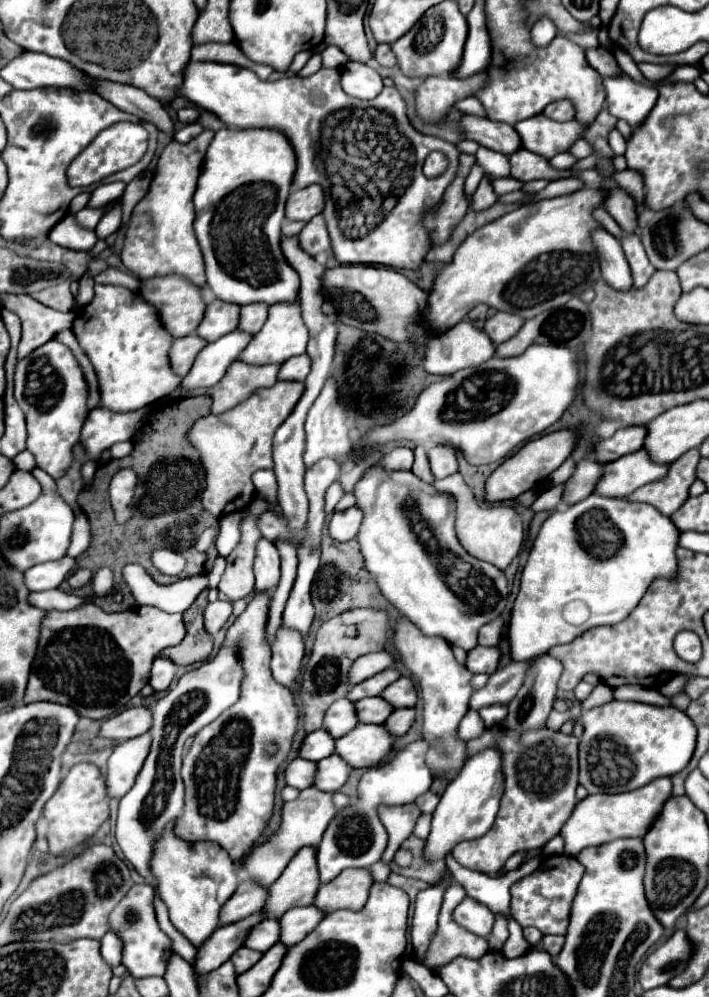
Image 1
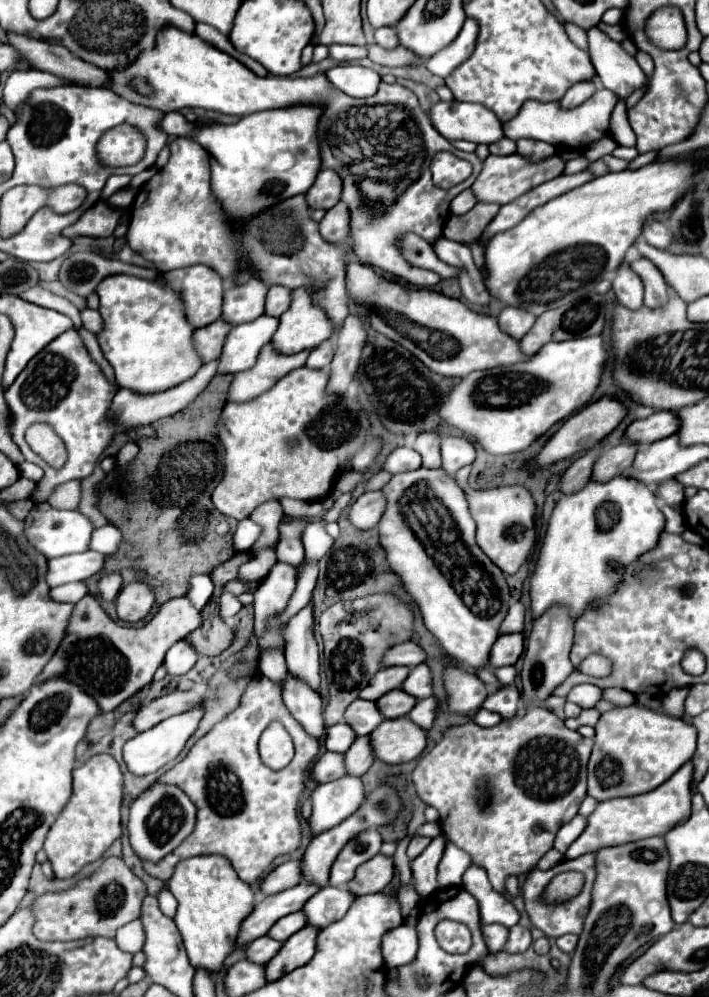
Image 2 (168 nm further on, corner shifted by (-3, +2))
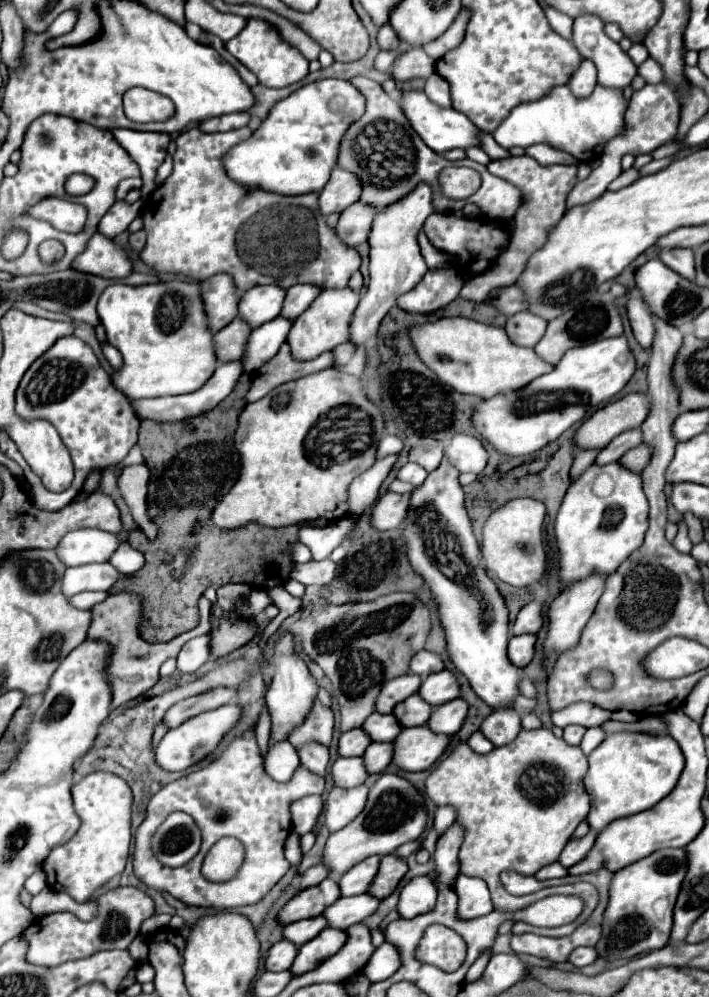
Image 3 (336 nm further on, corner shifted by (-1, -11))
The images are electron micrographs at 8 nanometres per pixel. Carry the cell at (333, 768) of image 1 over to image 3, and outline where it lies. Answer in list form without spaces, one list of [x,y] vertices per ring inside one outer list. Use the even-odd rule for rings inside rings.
[[[372,742],[366,750],[364,766],[368,774],[380,774],[392,760],[392,744],[390,742]]]

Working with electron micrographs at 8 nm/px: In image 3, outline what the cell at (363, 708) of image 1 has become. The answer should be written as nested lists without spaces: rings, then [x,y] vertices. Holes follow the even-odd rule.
[[[410,696],[404,702],[396,704],[396,710],[392,710],[392,714],[398,718],[400,726],[422,726],[428,716],[430,716],[432,708],[420,698],[420,696]]]

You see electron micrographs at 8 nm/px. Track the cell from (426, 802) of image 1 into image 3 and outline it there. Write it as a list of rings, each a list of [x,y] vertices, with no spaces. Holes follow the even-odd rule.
[[[448,806],[438,808],[434,812],[434,830],[438,834],[444,834],[444,830],[448,830],[448,826],[452,826],[454,818],[456,818],[456,812],[452,808],[448,808]]]

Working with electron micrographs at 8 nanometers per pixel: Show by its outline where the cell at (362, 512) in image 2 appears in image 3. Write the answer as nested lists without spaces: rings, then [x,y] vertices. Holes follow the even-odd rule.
[[[386,492],[382,498],[378,498],[378,502],[372,506],[370,512],[372,526],[376,526],[376,530],[398,528],[406,516],[408,498],[410,494],[394,494],[394,492]]]

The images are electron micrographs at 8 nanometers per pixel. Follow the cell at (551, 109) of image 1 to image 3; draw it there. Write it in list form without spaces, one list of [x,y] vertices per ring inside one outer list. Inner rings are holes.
[[[582,60],[580,68],[576,70],[576,74],[570,80],[570,90],[572,94],[576,94],[576,98],[588,98],[588,94],[592,94],[592,90],[596,88],[596,68],[590,60]]]

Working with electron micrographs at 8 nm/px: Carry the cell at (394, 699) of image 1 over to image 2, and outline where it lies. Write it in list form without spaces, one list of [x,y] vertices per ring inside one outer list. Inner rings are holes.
[[[426,663],[414,667],[408,675],[408,679],[404,681],[402,689],[410,695],[414,695],[416,699],[426,699],[432,695],[432,673],[428,669]]]

